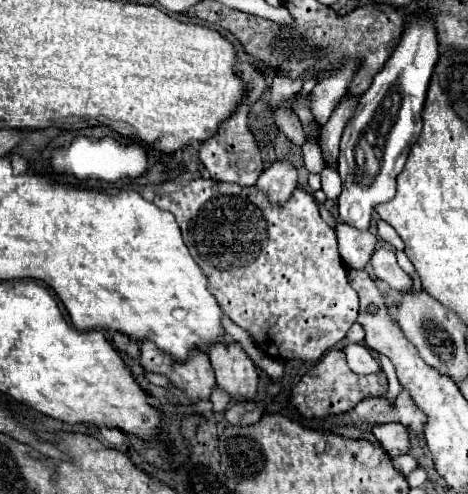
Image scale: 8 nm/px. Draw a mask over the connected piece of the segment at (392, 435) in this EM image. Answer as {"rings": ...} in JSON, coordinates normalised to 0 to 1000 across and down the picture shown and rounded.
{"rings":[[[821,856],[795,868],[795,881],[829,921],[859,921],[876,905],[876,877],[855,856]]]}

